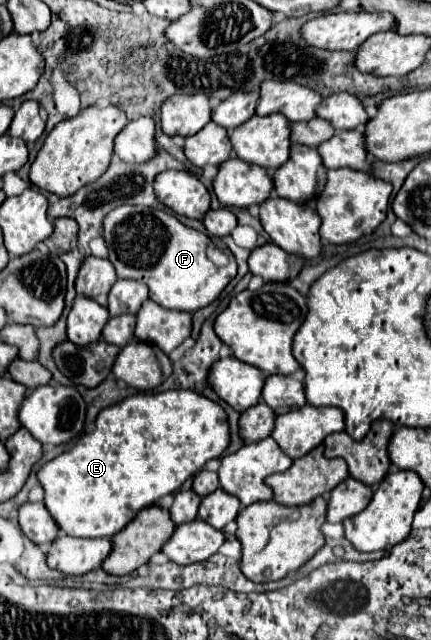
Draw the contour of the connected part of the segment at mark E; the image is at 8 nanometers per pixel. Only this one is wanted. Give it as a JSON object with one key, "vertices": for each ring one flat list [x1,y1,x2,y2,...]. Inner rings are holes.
{"vertices":[[173,389,173,391,163,391,163,393,137,393,133,397,127,397,123,399,121,403,117,405,111,405,107,409,103,409,97,419,95,419,95,429,91,433,85,433,81,435,81,439,75,443,73,449,57,455,55,459,47,461,39,471,37,471,37,479,45,491,45,507,47,511,51,513,51,517,55,519,55,523,59,525,59,529,65,533,65,535,71,535,71,537,113,537,115,533,119,533,119,529,123,529,141,509,149,507,149,505,155,505,157,499,161,499,163,495,169,495,173,491,177,491,183,481,191,475,195,475,197,471,201,471,205,467,205,463,209,459,215,459,219,457,229,445,229,425,227,425,227,415,223,411,221,405,217,405,215,401,203,397,203,395,197,395,195,391,187,391,187,389]]}

